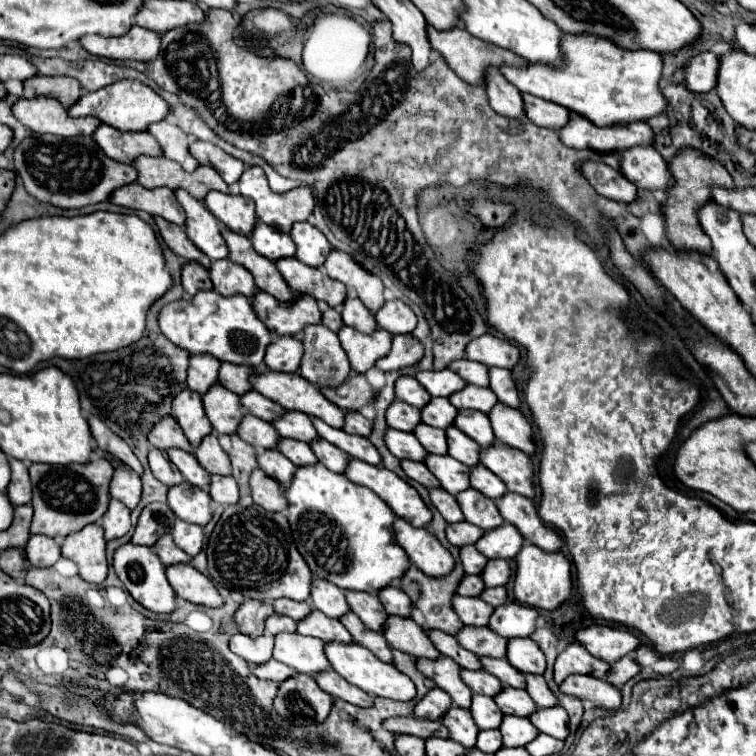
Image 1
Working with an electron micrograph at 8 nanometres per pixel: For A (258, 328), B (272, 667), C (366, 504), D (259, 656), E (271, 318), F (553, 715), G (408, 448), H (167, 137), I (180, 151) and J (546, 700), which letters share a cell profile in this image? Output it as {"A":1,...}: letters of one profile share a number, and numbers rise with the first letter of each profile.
{"A":1,"B":2,"C":3,"D":4,"E":5,"F":6,"G":7,"H":8,"I":8,"J":9}

